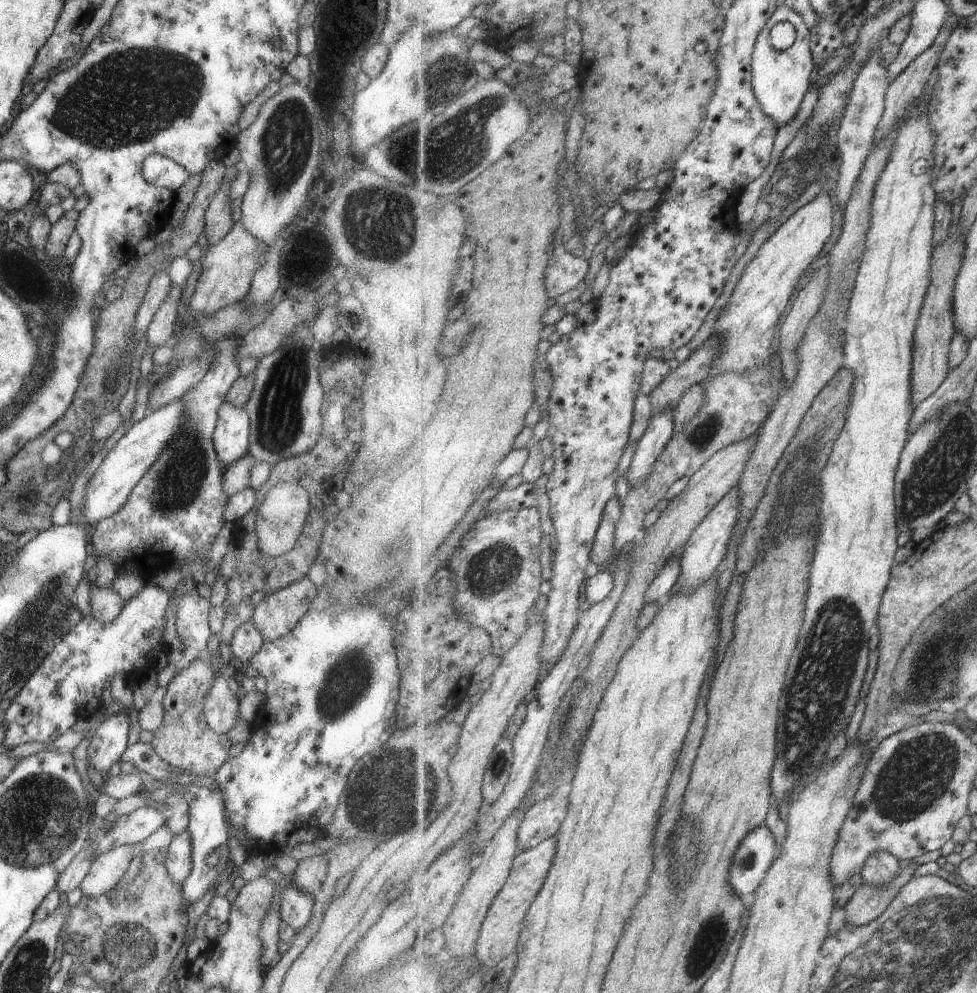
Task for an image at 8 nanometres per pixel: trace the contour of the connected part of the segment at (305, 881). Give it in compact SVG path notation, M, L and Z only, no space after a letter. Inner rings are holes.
M324 854L301 859L292 876L293 884L310 895L317 894L322 880L326 877L328 862Z

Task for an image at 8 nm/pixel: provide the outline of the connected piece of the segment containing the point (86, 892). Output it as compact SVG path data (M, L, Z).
M140 844L119 845L97 855L87 869L79 890L83 897L96 897L106 893L118 884L129 861L135 855L141 855Z

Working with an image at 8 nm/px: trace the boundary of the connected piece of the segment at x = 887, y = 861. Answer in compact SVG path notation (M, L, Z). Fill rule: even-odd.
M877 851L867 859L861 872L862 877L867 885L888 885L894 882L901 865L900 860L889 851Z

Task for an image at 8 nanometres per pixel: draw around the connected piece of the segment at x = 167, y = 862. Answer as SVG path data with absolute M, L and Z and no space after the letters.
M188 833L173 836L168 845L168 852L164 856L163 864L171 883L180 885L191 870L191 843Z

